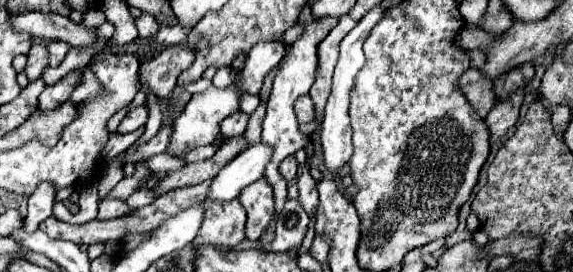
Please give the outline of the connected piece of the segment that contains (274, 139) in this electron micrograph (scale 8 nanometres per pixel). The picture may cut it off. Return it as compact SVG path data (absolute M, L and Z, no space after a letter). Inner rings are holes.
M324 17L324 19L316 19L316 21L308 23L304 35L302 35L296 43L290 45L288 59L286 59L286 63L282 65L282 69L278 71L278 75L276 75L276 79L274 79L272 95L270 95L268 105L266 105L266 117L264 117L264 123L262 123L262 139L260 139L260 141L262 141L264 145L270 145L270 147L274 149L272 159L270 159L270 163L268 163L266 169L264 169L264 179L274 187L275 214L272 223L270 223L265 231L267 234L264 234L260 239L262 247L273 241L276 221L278 221L278 215L280 215L278 209L284 205L284 199L286 199L286 195L288 195L288 193L286 193L288 183L282 181L280 171L278 171L278 165L282 163L284 157L294 155L298 149L302 149L302 147L310 141L308 135L304 135L304 133L298 131L298 123L296 123L292 105L294 105L296 97L306 95L306 93L310 91L312 81L316 79L316 69L318 69L318 57L316 57L318 43L336 27L336 23L338 23L338 19L334 19L334 17Z

